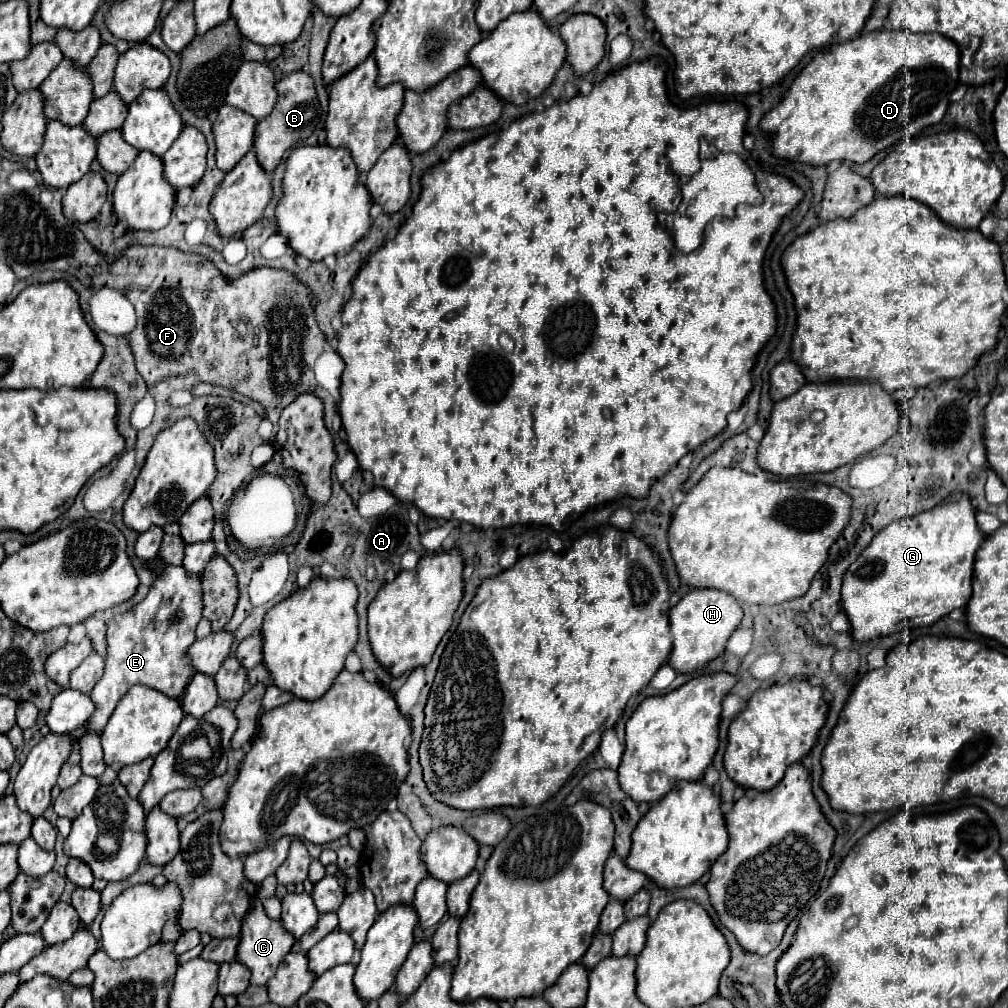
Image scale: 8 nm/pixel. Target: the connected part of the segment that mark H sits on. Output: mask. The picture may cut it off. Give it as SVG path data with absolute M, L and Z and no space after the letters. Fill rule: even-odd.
M709 588L689 590L671 608L671 614L669 614L669 624L671 624L671 632L673 632L673 652L667 660L669 666L681 674L701 670L707 662L711 662L723 654L725 644L727 644L731 632L741 624L741 618L743 618L741 604L727 592L709 590Z

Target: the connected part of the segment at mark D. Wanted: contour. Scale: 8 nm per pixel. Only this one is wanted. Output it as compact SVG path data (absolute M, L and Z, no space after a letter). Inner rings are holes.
M877 30L813 56L813 60L793 80L787 96L763 116L759 128L771 132L771 154L777 158L811 166L827 166L833 160L863 164L899 140L913 140L911 136L937 124L945 116L949 96L957 86L959 50L951 40L935 32L911 34L903 30Z

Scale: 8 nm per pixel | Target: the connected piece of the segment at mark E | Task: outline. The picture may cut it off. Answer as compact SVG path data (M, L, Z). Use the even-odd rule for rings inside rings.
M167 566L153 582L145 600L109 622L105 674L89 692L95 702L95 712L87 722L89 732L99 734L105 728L117 702L135 684L143 684L175 700L183 696L183 688L193 676L193 668L187 664L185 652L195 642L195 628L203 618L201 608L203 590L199 576L189 576L183 566Z

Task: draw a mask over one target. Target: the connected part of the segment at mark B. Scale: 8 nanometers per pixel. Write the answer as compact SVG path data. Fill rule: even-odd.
M299 70L299 72L287 74L285 78L281 78L275 84L275 90L277 90L275 108L271 110L271 114L267 118L257 122L255 136L253 136L253 148L255 148L257 160L267 174L271 174L277 168L283 154L293 144L297 144L297 142L301 142L313 134L317 120L321 116L321 106L317 104L317 94L313 88L313 78L307 72Z

